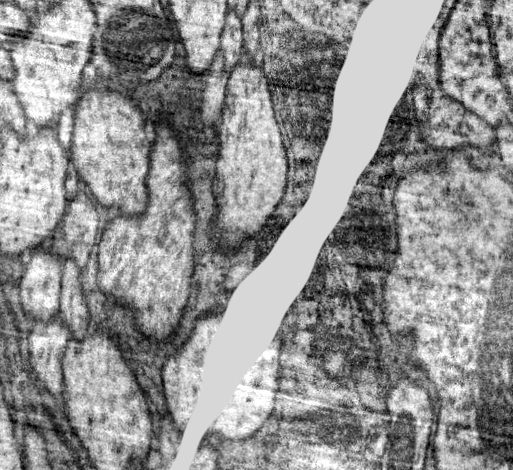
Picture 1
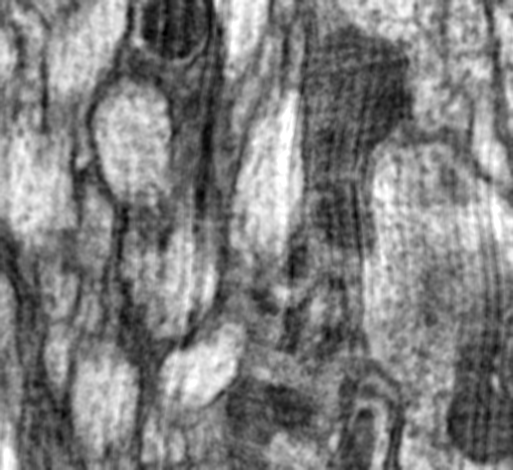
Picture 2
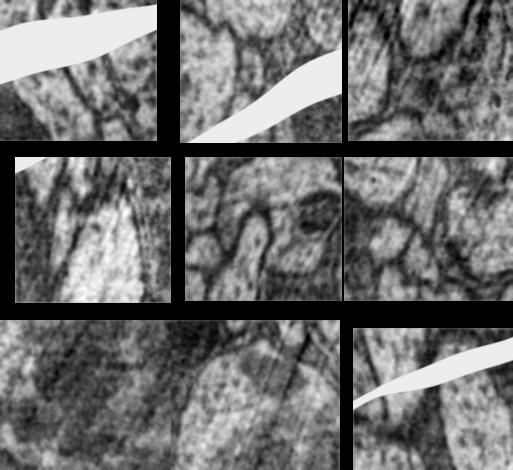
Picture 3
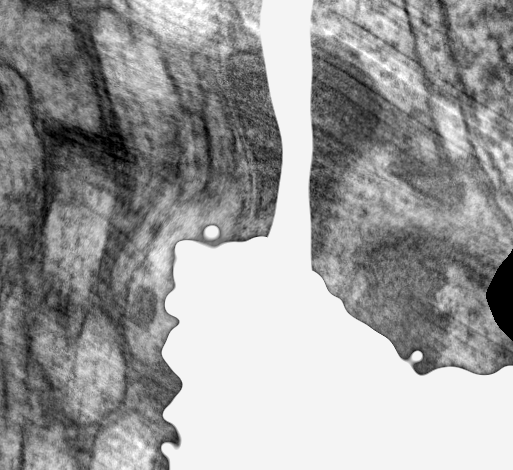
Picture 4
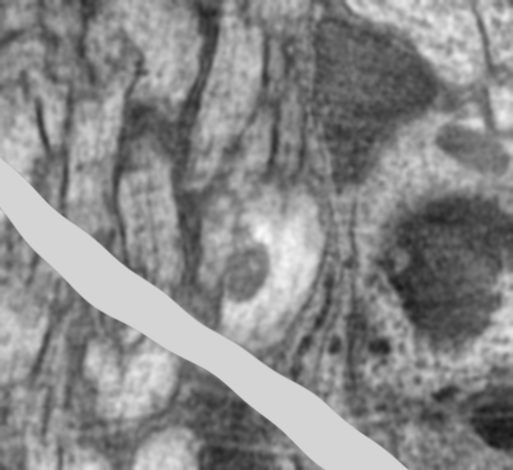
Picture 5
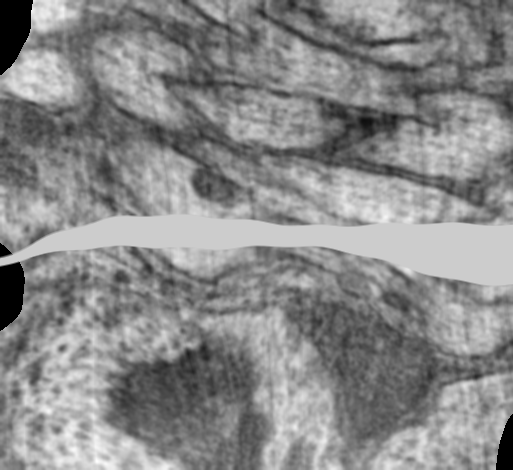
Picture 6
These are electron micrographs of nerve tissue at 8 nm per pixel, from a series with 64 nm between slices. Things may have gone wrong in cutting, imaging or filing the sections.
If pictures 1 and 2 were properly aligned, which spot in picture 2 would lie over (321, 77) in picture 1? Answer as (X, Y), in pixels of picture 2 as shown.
(366, 84)

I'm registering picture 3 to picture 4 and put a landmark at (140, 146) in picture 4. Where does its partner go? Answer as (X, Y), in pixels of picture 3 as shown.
(35, 190)

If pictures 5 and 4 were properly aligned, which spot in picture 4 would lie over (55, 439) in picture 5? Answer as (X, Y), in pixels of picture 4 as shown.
(17, 436)

